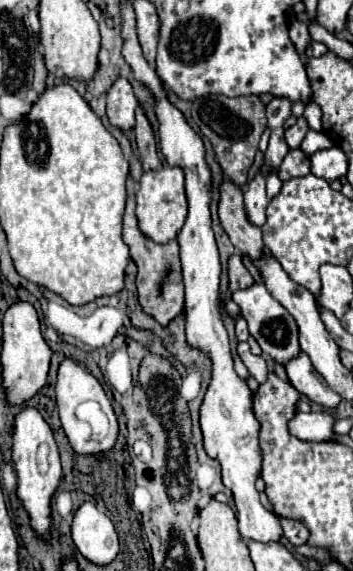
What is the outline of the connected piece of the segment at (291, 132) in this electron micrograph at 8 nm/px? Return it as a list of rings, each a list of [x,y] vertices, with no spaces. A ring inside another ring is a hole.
[[[297,118],[297,122],[289,130],[285,130],[285,140],[287,140],[289,148],[299,148],[299,144],[307,132],[309,132],[307,122],[303,118]]]

